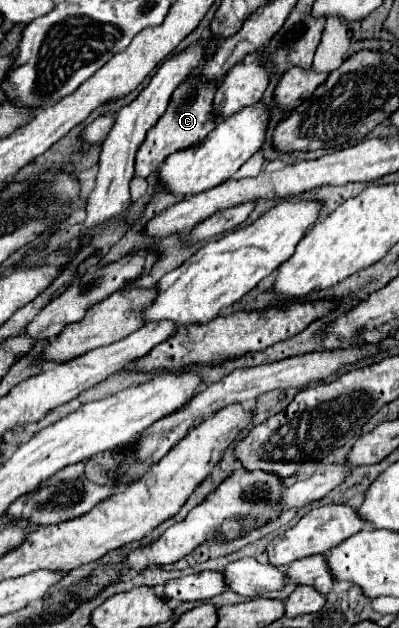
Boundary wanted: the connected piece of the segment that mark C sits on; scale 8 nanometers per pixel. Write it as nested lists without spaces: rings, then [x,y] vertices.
[[[202,64],[198,68],[192,70],[192,78],[188,76],[172,94],[170,104],[164,112],[164,116],[160,116],[160,120],[154,124],[154,128],[146,134],[146,140],[142,142],[138,154],[136,154],[136,174],[138,176],[150,176],[152,172],[156,172],[162,162],[166,160],[166,156],[178,152],[178,150],[186,150],[198,142],[202,142],[204,136],[208,136],[208,132],[216,126],[216,112],[214,112],[214,92],[218,88],[218,82],[212,82],[208,78],[202,78]]]

